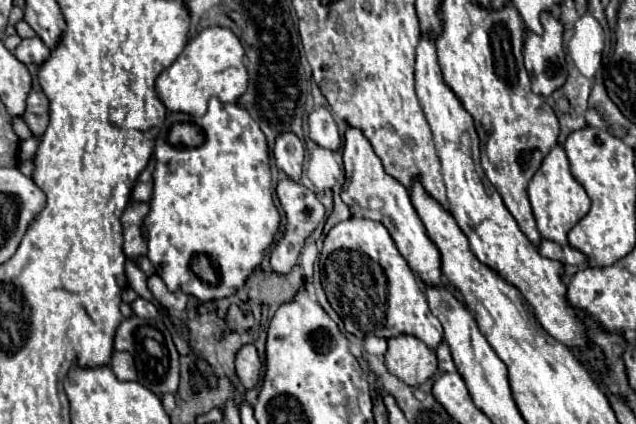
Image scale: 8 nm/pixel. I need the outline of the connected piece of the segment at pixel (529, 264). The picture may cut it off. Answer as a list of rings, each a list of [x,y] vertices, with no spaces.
[[[426,35],[420,37],[420,43],[416,47],[414,79],[416,79],[416,95],[432,129],[436,153],[442,163],[442,177],[448,191],[450,211],[460,229],[464,231],[464,235],[468,237],[472,253],[484,265],[494,269],[502,279],[512,283],[526,297],[540,325],[554,339],[568,345],[582,363],[586,363],[586,357],[600,357],[598,349],[582,351],[582,345],[586,345],[584,327],[578,319],[578,311],[566,305],[564,265],[538,253],[538,249],[520,231],[510,211],[504,207],[504,201],[496,191],[496,187],[488,183],[488,177],[484,175],[480,165],[480,139],[476,133],[474,119],[464,109],[462,101],[454,95],[454,91],[444,83],[436,59],[434,41]]]

